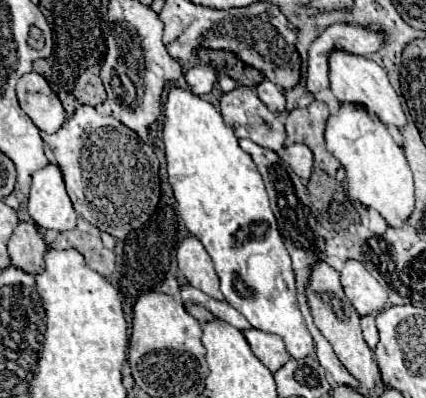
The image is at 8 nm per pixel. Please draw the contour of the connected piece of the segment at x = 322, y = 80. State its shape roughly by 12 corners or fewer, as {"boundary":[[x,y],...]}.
{"boundary":[[331,25],[309,47],[307,89],[329,87],[333,51],[367,57],[381,35]]}

